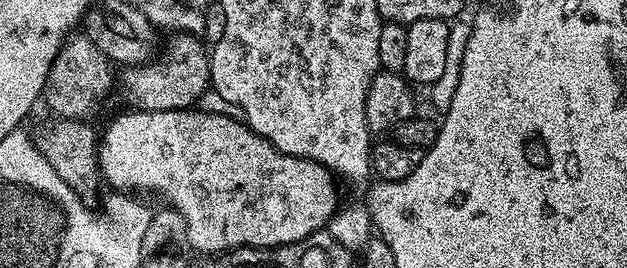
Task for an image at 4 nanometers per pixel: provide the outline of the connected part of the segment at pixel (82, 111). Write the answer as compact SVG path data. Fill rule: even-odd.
M74 34L62 45L62 49L56 54L56 58L50 67L50 73L46 79L44 104L47 104L55 113L55 117L63 120L89 121L90 116L98 112L102 99L110 92L110 87L115 87L115 65L85 34Z

